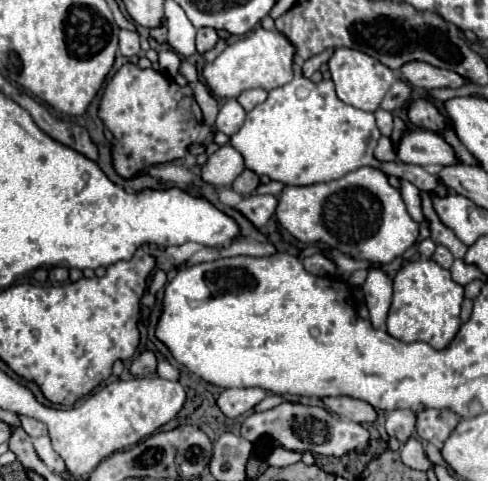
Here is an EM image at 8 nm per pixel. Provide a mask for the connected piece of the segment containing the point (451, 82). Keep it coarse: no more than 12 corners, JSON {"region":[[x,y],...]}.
{"region":[[411,60],[401,80],[417,88],[459,88],[467,80],[445,68]]}

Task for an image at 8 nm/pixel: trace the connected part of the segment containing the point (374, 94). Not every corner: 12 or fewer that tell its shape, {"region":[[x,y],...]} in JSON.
{"region":[[337,48],[329,60],[337,96],[375,112],[395,82],[365,52]]}

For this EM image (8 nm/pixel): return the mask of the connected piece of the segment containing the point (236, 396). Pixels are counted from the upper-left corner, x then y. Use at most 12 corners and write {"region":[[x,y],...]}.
{"region":[[227,388],[217,398],[229,418],[253,412],[261,388]]}

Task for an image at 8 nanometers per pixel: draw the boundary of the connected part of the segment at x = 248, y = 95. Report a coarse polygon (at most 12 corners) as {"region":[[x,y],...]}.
{"region":[[261,88],[245,90],[237,98],[247,112],[265,102]]}

